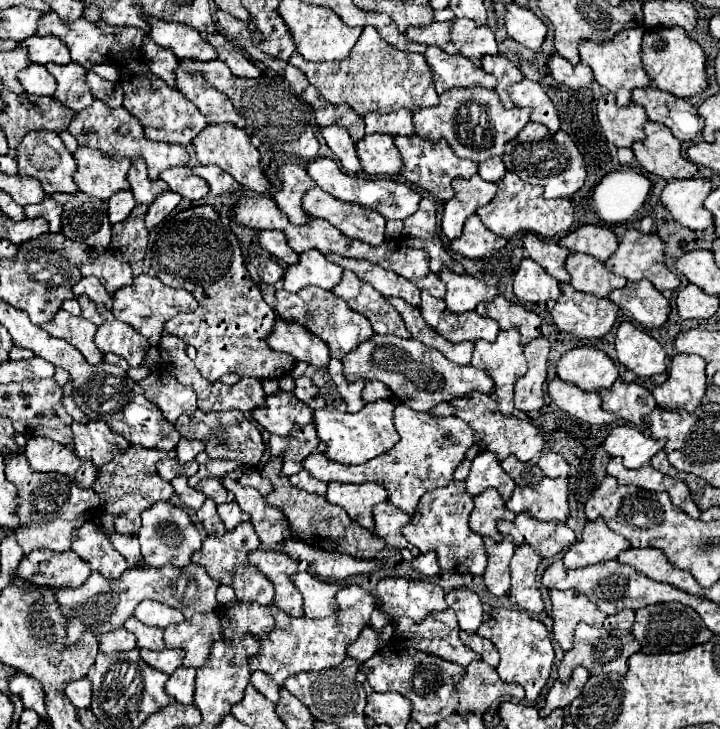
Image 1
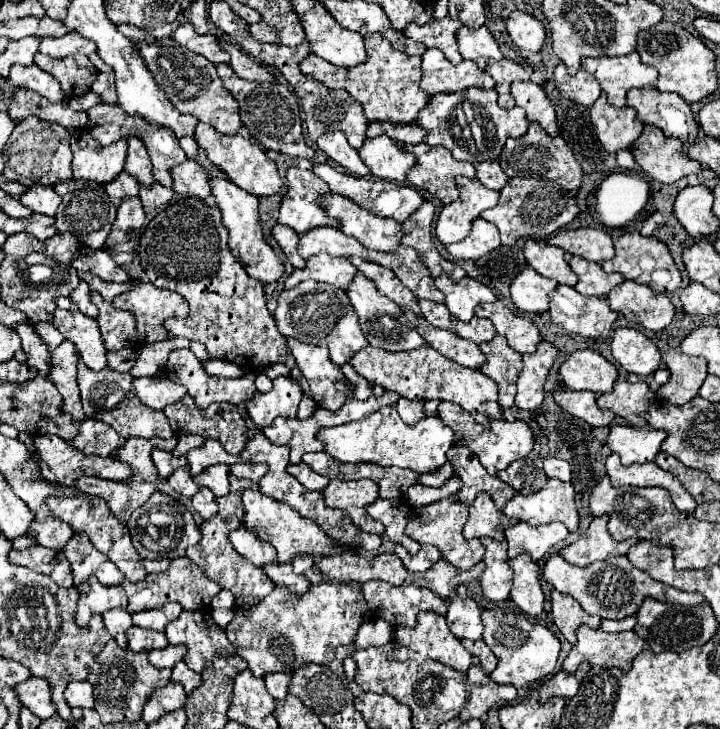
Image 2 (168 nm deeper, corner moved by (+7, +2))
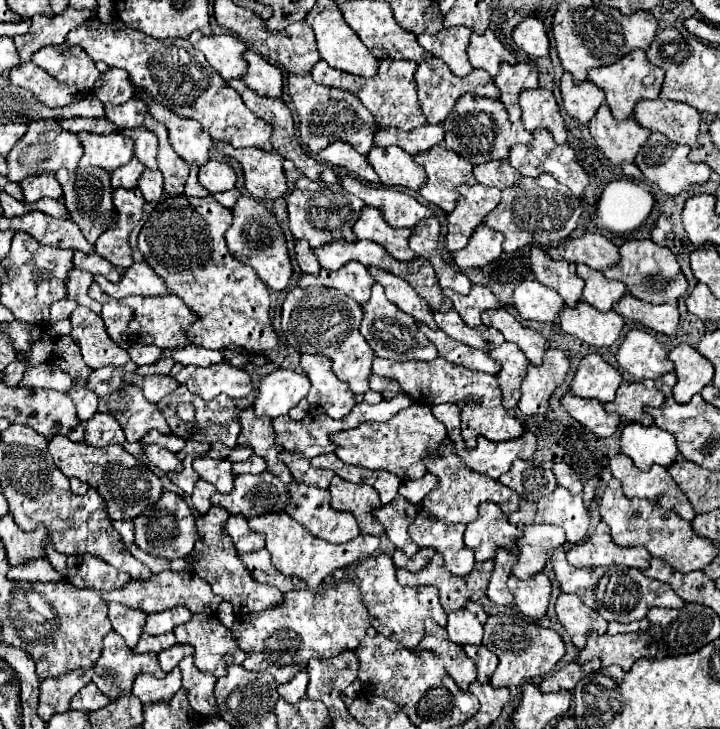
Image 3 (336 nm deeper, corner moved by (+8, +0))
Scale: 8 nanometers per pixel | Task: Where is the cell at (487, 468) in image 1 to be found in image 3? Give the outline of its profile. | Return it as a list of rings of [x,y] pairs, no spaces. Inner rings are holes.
[[[446,440],[436,450],[434,456],[430,456],[430,452],[428,452],[428,456],[424,456],[424,464],[426,464],[428,472],[438,478],[438,486],[420,502],[420,508],[424,512],[428,512],[430,516],[446,522],[446,524],[458,524],[458,522],[468,524],[468,522],[476,520],[476,510],[482,502],[498,504],[500,510],[504,512],[504,516],[516,512],[518,506],[520,506],[520,496],[512,488],[500,484],[498,480],[494,480],[490,476],[478,474],[478,472],[466,468],[462,464],[462,460],[452,452],[452,442],[450,440]]]

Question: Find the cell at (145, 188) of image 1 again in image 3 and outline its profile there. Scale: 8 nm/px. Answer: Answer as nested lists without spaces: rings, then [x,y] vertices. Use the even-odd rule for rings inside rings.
[[[126,128],[122,130],[124,136],[134,138],[134,156],[146,166],[146,168],[158,168],[156,164],[156,150],[158,150],[158,138],[154,132],[148,132],[146,128]]]

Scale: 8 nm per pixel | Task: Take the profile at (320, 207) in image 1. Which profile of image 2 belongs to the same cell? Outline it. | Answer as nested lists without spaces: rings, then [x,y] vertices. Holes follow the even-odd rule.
[[[321,194],[319,204],[329,218],[337,220],[343,234],[361,240],[365,248],[393,252],[401,244],[401,224],[391,218],[379,218],[337,194]]]

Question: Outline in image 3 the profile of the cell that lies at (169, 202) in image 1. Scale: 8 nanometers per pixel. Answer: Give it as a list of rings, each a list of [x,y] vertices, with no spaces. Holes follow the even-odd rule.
[[[146,168],[146,172],[142,172],[142,176],[140,176],[138,188],[140,188],[140,192],[144,194],[144,198],[148,202],[158,202],[162,198],[162,192],[164,192],[164,188],[162,188],[162,172]]]

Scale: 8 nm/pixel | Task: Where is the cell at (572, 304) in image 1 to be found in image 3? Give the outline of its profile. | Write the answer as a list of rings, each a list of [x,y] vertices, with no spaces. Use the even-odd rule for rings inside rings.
[[[578,302],[576,308],[564,308],[560,312],[560,326],[590,346],[612,346],[624,328],[620,314],[614,310],[598,312],[588,302]]]

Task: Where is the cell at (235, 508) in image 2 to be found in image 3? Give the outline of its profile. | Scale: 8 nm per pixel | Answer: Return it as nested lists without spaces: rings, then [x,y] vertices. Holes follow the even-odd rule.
[[[264,470],[260,476],[240,474],[234,480],[230,494],[212,494],[212,504],[226,508],[230,514],[242,514],[246,518],[268,514],[268,512],[286,512],[290,504],[288,488],[278,476]]]

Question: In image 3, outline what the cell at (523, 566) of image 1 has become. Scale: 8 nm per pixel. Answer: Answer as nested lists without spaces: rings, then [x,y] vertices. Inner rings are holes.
[[[536,574],[530,580],[516,580],[516,576],[510,576],[508,588],[514,594],[514,604],[518,610],[532,620],[540,620],[546,616],[552,584],[546,574]]]

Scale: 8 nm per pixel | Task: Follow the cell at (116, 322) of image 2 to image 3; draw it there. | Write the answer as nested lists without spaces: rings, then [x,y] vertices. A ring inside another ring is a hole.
[[[94,282],[90,286],[90,298],[98,300],[102,304],[102,320],[106,324],[108,336],[116,344],[124,344],[128,340],[128,322],[132,320],[132,308],[122,306],[116,298],[100,292],[100,286]]]

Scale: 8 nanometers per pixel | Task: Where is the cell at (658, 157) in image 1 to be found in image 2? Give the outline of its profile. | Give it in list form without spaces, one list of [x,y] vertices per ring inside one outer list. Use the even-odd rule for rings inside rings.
[[[645,124],[643,134],[631,146],[631,154],[645,174],[663,184],[673,184],[679,178],[701,172],[699,162],[683,156],[681,140],[667,138],[651,124]]]

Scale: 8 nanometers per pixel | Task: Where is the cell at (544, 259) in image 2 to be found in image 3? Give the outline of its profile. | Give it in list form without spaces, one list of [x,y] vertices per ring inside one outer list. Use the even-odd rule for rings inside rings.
[[[538,246],[532,248],[530,262],[532,262],[532,272],[534,272],[536,280],[540,284],[556,290],[564,298],[566,306],[576,306],[582,300],[584,282],[580,280],[580,276],[576,276],[576,272],[570,268],[568,262],[552,260]]]

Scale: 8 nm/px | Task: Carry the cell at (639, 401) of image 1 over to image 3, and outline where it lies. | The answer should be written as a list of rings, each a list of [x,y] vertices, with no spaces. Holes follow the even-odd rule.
[[[632,382],[632,384],[622,384],[616,392],[616,398],[604,404],[604,408],[608,412],[620,414],[630,422],[636,422],[644,414],[646,406],[658,408],[660,404],[664,404],[664,400],[666,396],[658,388],[646,388],[642,382]]]

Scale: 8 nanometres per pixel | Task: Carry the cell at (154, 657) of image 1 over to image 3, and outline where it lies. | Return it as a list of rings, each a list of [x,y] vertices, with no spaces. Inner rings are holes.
[[[174,644],[172,648],[164,650],[158,654],[158,660],[160,660],[160,668],[164,672],[170,672],[172,668],[178,666],[178,662],[184,658],[184,656],[190,656],[194,654],[194,648],[188,646],[188,644]]]

